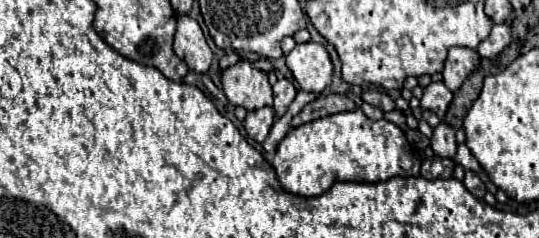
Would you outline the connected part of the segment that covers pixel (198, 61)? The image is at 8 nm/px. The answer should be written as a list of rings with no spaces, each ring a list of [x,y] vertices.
[[[190,16],[178,18],[176,38],[174,38],[174,52],[180,60],[188,64],[194,72],[208,72],[212,62],[212,50],[206,44],[202,28]]]

